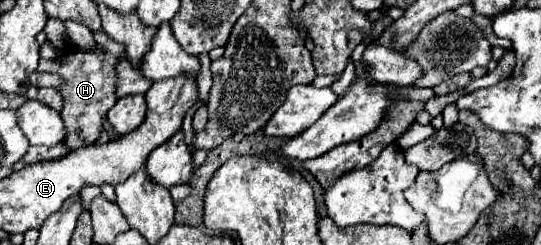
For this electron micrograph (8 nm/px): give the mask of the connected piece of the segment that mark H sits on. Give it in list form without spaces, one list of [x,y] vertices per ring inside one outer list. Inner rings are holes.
[[[96,30],[92,34],[96,40],[96,48],[100,52],[80,50],[78,46],[70,46],[66,50],[70,54],[62,54],[56,60],[44,60],[42,58],[40,66],[38,66],[40,72],[60,74],[60,78],[64,78],[64,86],[60,88],[60,94],[64,98],[62,118],[64,118],[66,128],[68,128],[68,136],[66,136],[66,148],[68,150],[76,150],[76,148],[82,148],[86,144],[96,144],[96,140],[102,132],[102,122],[106,118],[106,112],[118,100],[116,98],[116,82],[118,82],[116,64],[120,62],[120,58],[126,58],[126,50],[124,50],[124,46],[120,46],[118,42],[108,38],[102,30]]]

